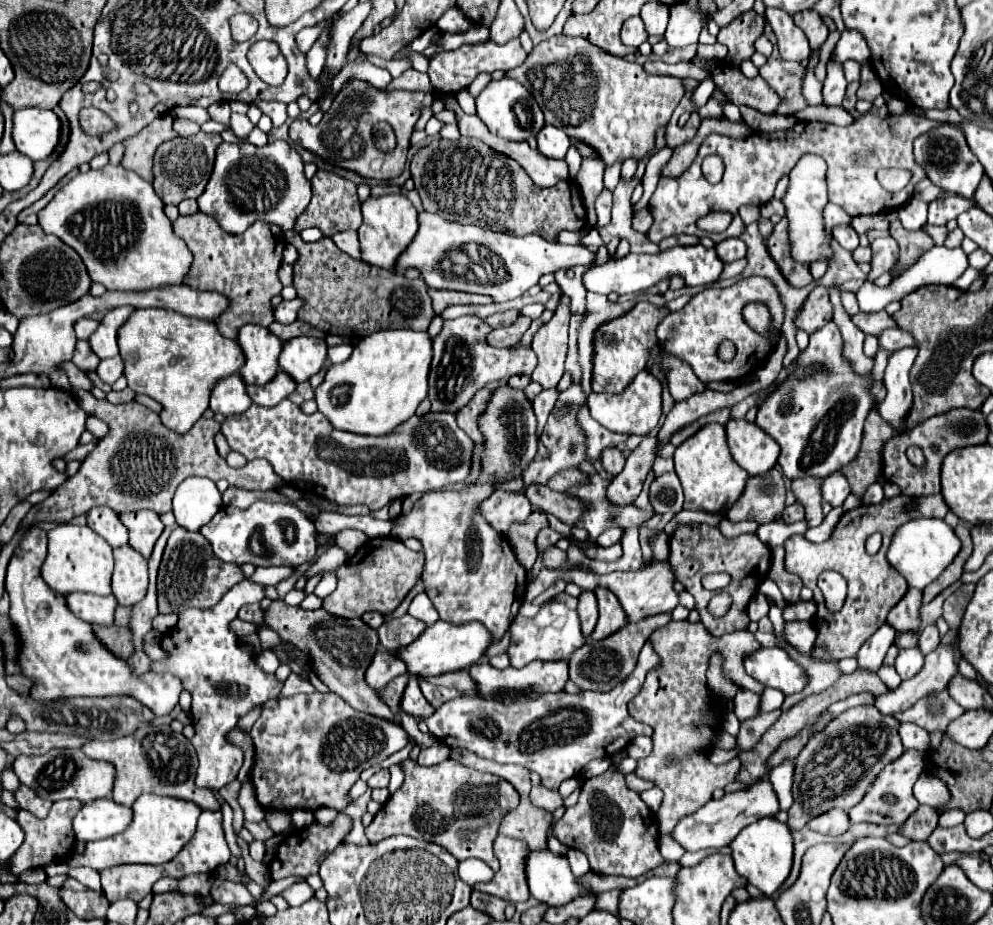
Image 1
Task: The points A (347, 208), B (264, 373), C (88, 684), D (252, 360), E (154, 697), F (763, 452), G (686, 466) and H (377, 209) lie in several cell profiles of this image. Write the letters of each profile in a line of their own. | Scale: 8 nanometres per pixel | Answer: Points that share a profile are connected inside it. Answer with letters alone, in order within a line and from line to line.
A
B D
C E
F
G
H

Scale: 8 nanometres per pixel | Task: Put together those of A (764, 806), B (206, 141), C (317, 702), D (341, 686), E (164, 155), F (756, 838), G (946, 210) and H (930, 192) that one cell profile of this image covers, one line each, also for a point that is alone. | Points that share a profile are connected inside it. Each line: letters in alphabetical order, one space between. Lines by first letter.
A
B E
C
D
F
G
H

